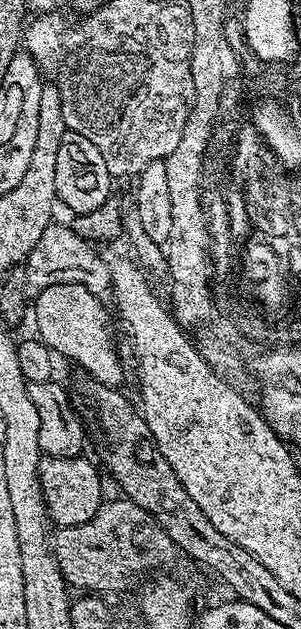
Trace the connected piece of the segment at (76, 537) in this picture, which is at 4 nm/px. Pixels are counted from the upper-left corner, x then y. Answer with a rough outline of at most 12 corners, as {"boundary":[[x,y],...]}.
{"boundary":[[105,498],[55,528],[69,588],[135,588],[178,557],[150,513]]}

